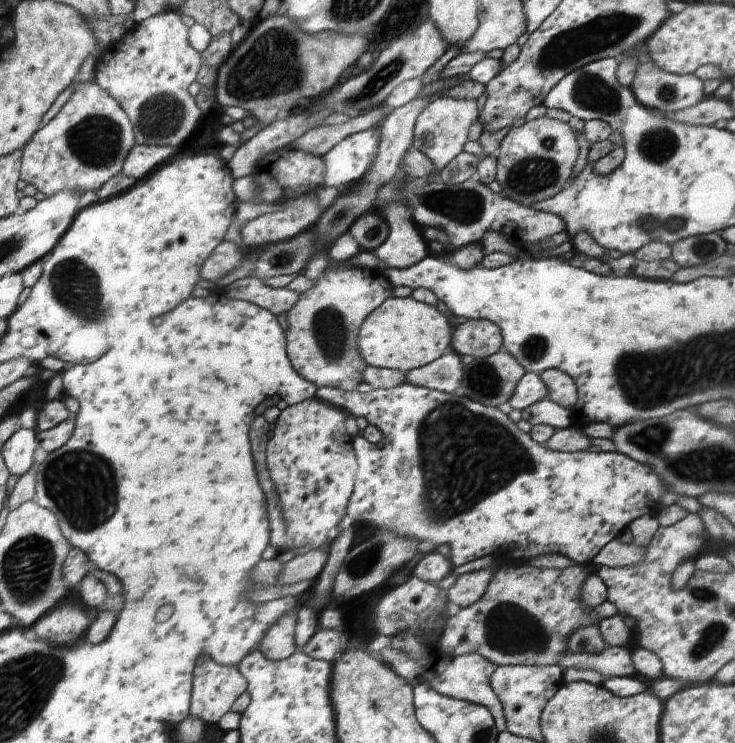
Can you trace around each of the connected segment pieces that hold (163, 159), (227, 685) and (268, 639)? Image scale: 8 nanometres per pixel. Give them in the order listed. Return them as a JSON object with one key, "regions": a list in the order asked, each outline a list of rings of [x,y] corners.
{"regions":[[[[135,144],[124,160],[121,173],[137,181],[142,180],[158,166],[166,164],[174,154],[176,148],[172,146]]],[[[202,654],[193,667],[193,686],[191,692],[191,706],[189,712],[192,716],[198,716],[208,724],[216,724],[228,710],[231,710],[233,702],[247,688],[242,673],[236,666],[222,666],[214,662],[212,658]]],[[[296,607],[292,612],[284,614],[276,620],[276,624],[268,626],[259,650],[264,658],[271,661],[281,661],[292,656],[298,648],[295,642],[295,626],[297,619]]]]}

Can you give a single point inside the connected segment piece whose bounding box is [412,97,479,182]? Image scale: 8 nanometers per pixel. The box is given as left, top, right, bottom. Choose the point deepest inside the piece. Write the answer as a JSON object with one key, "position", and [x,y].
{"position":[440,132]}

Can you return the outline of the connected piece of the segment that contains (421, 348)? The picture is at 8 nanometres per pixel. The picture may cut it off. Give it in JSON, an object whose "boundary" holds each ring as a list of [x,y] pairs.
{"boundary":[[[388,297],[360,325],[357,348],[367,366],[400,370],[404,373],[430,364],[450,350],[451,334],[449,319],[436,306],[416,301],[413,297]]]}

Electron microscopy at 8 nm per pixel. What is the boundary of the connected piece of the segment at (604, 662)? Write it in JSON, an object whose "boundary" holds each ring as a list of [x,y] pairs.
{"boundary":[[[607,647],[598,654],[578,654],[567,649],[558,666],[563,671],[569,668],[594,670],[606,679],[638,676],[632,664],[632,654],[625,647]]]}

